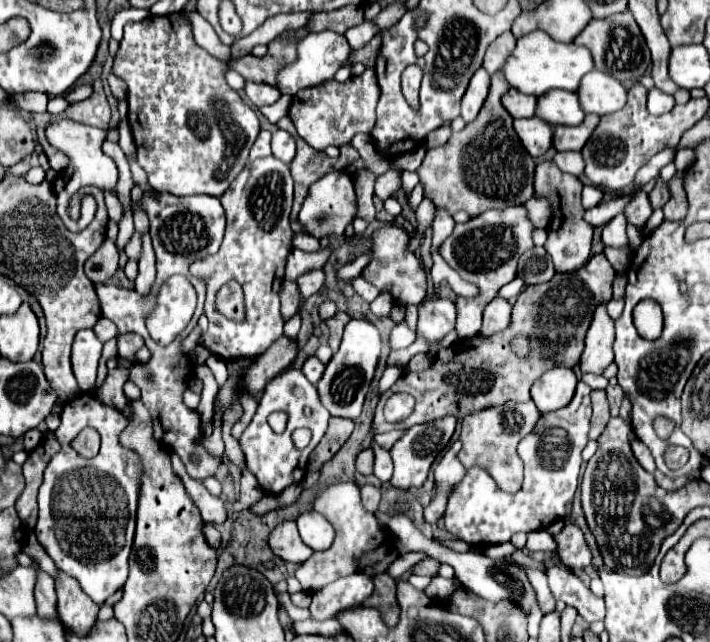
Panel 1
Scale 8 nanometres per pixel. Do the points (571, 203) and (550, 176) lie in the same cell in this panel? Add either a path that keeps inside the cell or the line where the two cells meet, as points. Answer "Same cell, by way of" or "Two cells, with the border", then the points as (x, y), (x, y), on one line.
Same cell, by way of (561, 189)

